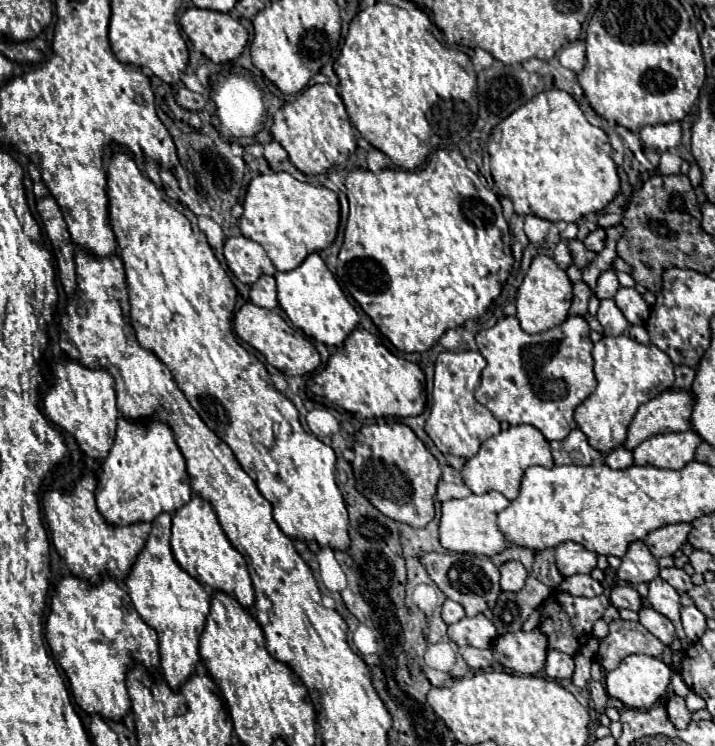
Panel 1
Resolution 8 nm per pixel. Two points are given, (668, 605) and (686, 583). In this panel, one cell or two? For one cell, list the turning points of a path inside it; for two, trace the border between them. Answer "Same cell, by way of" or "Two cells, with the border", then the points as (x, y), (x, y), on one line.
Two cells, with the border (659, 575), (664, 580), (666, 580), (666, 582), (668, 582), (668, 584), (670, 584), (672, 588), (675, 588), (680, 595)

